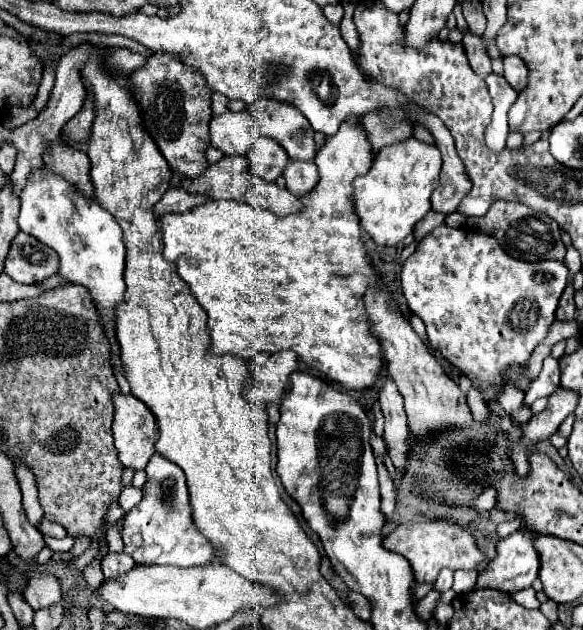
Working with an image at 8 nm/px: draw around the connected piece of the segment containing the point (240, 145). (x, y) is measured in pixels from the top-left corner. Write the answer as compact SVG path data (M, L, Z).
M227 110L221 116L211 118L209 134L211 134L211 146L219 148L223 154L227 154L227 156L247 154L247 148L251 148L251 144L255 144L255 140L259 138L259 124L255 124L255 120L251 120L251 114L247 110L241 110L241 112Z

